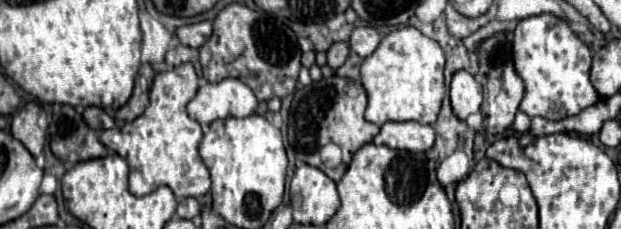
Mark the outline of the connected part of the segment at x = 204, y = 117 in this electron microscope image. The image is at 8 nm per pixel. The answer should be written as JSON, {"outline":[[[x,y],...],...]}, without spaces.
{"outline":[[[229,77],[199,87],[195,99],[187,105],[187,113],[201,125],[209,125],[217,119],[249,117],[257,111],[257,105],[253,91],[243,81]]]}

